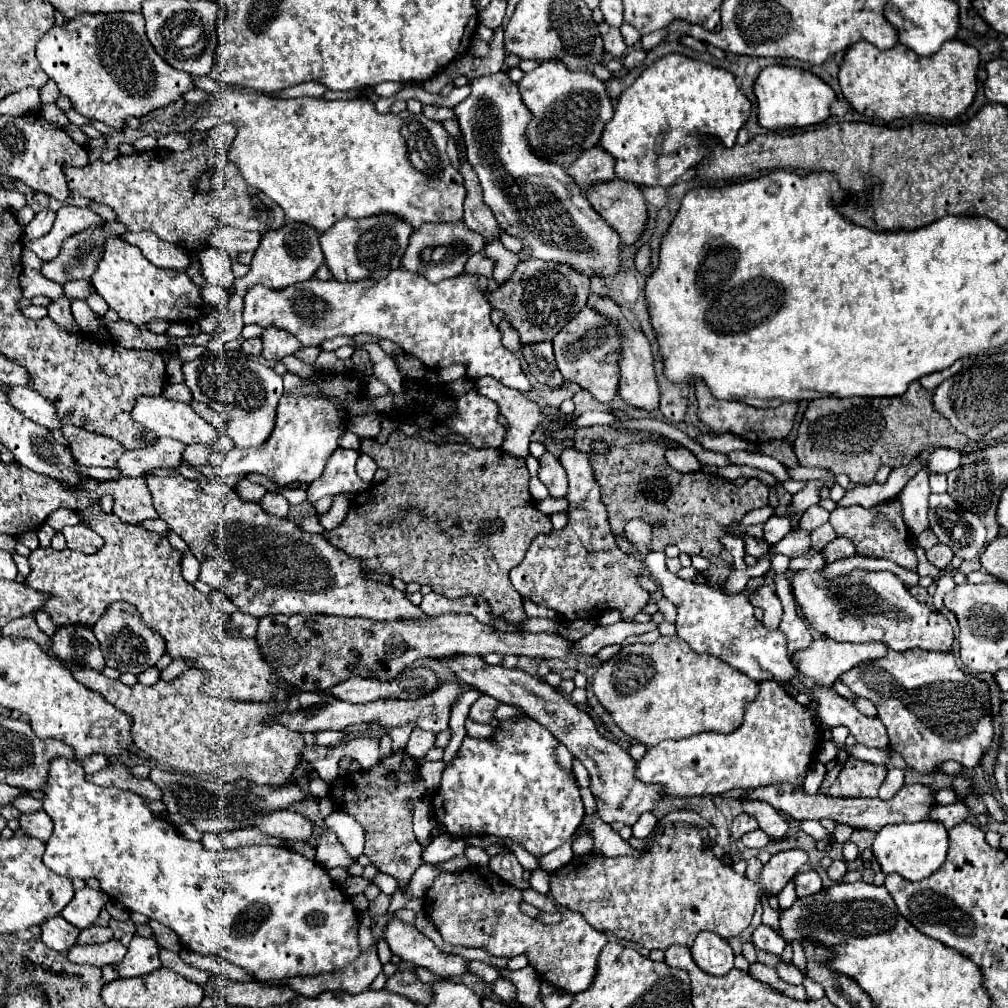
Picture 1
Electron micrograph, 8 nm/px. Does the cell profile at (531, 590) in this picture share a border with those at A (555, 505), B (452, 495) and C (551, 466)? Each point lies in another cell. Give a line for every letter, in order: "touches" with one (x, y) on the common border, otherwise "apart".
A: touches (567, 504)
B: touches (522, 561)
C: touches (566, 477)

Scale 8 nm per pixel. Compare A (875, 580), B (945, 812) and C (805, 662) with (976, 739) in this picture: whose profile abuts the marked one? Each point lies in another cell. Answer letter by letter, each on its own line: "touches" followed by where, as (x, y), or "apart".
A: touches (919, 647)
B: apart
C: touches (863, 661)

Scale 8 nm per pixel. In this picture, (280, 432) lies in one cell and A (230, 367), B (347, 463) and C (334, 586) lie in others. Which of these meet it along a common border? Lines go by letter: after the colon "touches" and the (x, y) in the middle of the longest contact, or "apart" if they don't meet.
A: touches (270, 432)
B: touches (323, 469)
C: touches (269, 513)

